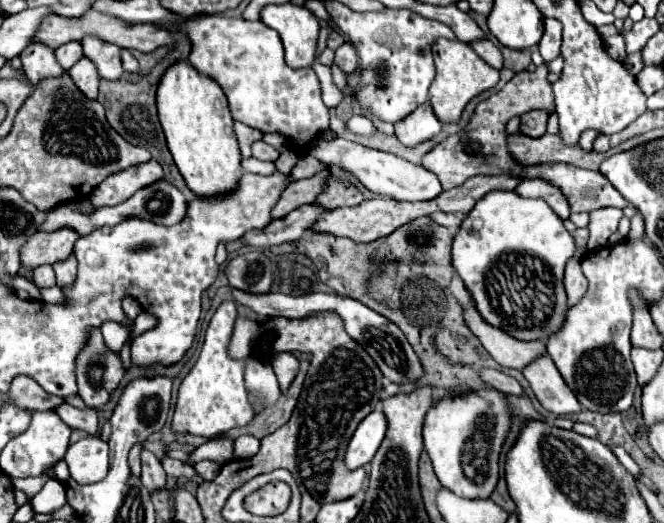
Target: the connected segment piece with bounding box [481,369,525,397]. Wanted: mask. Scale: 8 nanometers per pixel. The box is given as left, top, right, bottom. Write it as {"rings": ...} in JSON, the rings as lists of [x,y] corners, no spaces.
{"rings":[[[483,369],[481,371],[481,379],[491,385],[491,387],[497,387],[497,391],[503,391],[503,393],[509,393],[509,395],[525,395],[523,393],[523,387],[519,385],[519,381],[515,381],[513,377],[505,375],[505,373],[499,373],[495,369]]]}

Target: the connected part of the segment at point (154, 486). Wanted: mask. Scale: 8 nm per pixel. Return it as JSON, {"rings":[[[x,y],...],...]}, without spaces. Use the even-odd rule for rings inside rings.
{"rings":[[[143,449],[141,453],[141,463],[143,463],[143,473],[141,473],[141,483],[153,493],[153,491],[161,491],[165,489],[167,483],[167,475],[161,467],[161,461],[149,453],[147,449]]]}

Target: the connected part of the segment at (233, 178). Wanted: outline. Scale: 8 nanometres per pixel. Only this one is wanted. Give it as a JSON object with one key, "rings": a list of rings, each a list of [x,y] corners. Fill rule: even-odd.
{"rings":[[[175,61],[167,71],[163,73],[159,85],[157,85],[157,113],[159,121],[167,139],[167,147],[173,155],[175,165],[179,167],[185,183],[195,195],[209,197],[219,193],[229,193],[237,185],[237,179],[241,177],[241,153],[237,145],[237,137],[233,131],[233,119],[229,113],[229,103],[225,99],[225,93],[217,83],[213,83],[207,75],[201,75],[195,71],[195,67],[187,61]]]}

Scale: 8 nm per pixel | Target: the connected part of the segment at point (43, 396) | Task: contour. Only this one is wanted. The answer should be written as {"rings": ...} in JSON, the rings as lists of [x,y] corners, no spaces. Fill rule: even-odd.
{"rings":[[[25,375],[15,377],[13,381],[13,391],[9,393],[9,397],[23,409],[31,409],[31,411],[43,411],[43,409],[53,409],[57,405],[63,403],[61,397],[49,395],[43,391],[43,387]]]}

